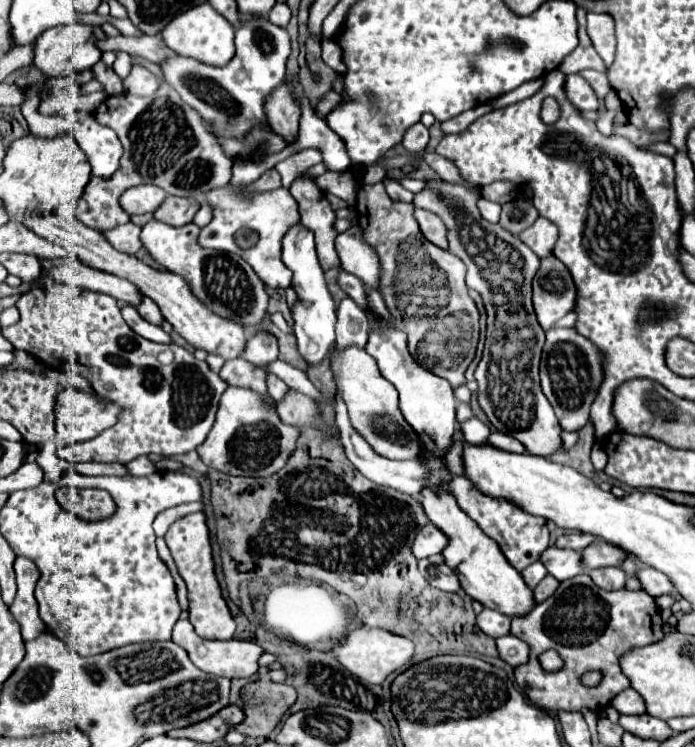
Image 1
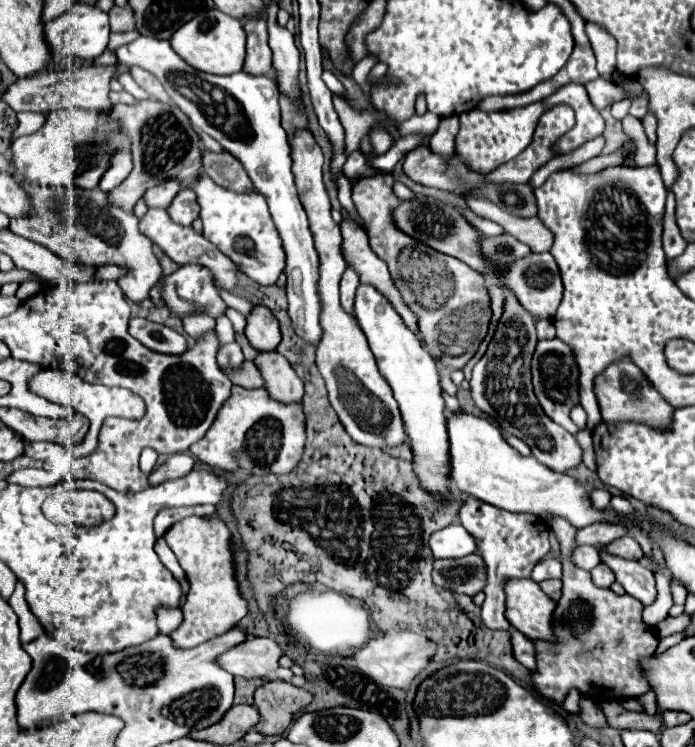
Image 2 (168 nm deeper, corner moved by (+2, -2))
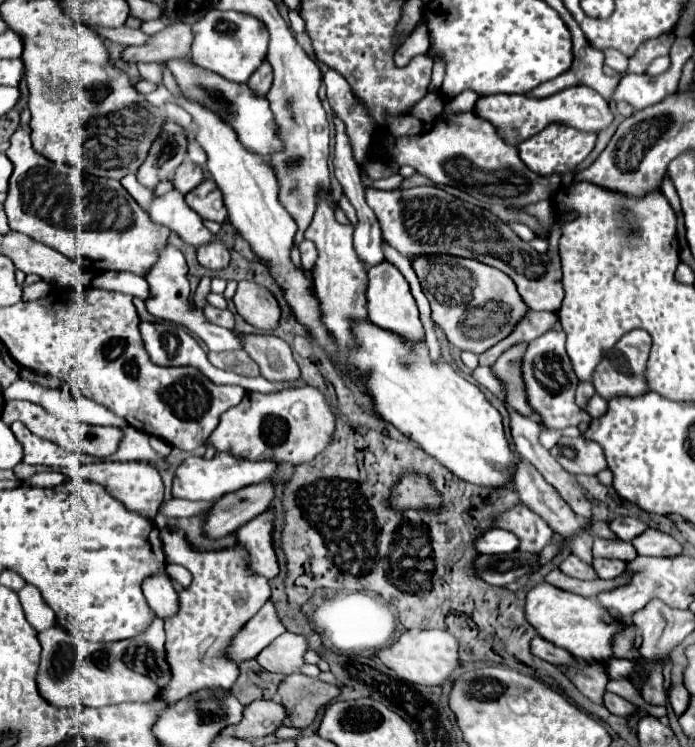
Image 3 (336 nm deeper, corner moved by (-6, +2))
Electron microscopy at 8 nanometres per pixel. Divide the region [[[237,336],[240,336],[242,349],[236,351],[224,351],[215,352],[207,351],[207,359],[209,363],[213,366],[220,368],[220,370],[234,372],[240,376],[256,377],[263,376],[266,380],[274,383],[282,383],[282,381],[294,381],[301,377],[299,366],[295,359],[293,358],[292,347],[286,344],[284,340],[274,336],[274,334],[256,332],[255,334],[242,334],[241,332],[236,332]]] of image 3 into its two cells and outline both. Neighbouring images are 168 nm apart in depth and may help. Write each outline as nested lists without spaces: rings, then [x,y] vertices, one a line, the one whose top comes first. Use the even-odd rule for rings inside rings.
[[[236,332],[240,336],[242,350],[247,353],[252,360],[255,361],[260,369],[260,376],[266,378],[270,382],[282,383],[282,381],[294,381],[301,377],[299,366],[293,358],[292,347],[286,344],[284,340],[274,336],[274,334],[256,332],[255,334],[242,334]]]
[[[242,349],[224,352],[207,351],[207,359],[220,370],[234,372],[240,376],[260,376],[259,366]]]

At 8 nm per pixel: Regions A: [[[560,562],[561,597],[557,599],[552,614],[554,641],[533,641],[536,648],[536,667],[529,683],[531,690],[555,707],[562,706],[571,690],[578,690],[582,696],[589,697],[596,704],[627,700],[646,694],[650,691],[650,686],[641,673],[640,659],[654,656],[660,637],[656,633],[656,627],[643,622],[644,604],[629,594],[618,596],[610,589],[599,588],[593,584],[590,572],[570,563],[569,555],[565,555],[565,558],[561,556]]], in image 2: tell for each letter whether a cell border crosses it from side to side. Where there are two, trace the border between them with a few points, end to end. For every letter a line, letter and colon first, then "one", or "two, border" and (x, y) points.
A: one

